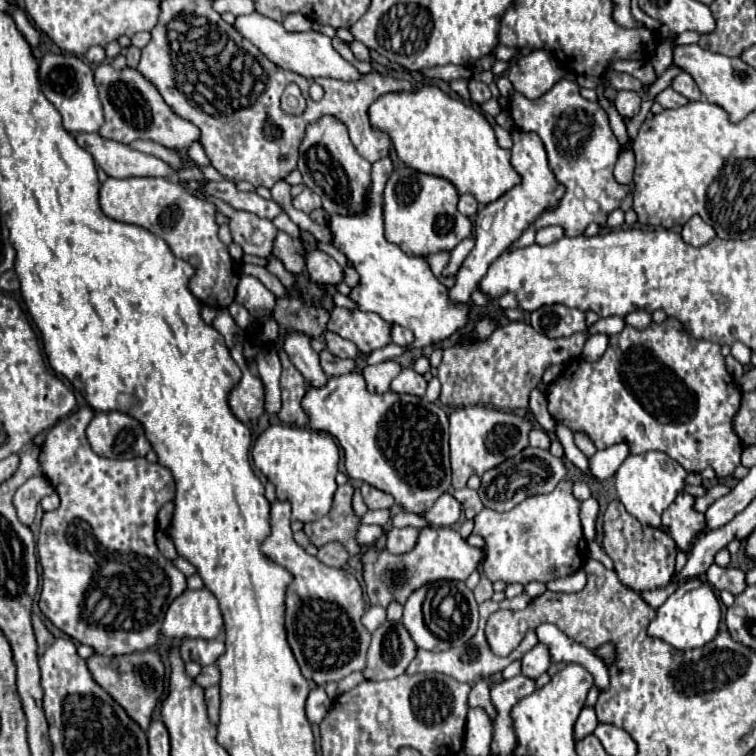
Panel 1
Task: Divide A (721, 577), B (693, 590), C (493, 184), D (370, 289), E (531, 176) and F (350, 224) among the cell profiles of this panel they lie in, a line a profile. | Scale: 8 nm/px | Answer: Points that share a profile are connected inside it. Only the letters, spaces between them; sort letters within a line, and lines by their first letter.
A
B
C
D F
E

